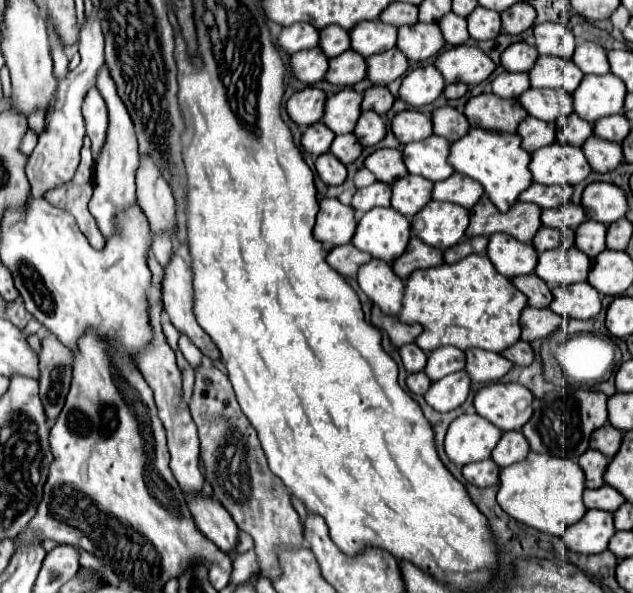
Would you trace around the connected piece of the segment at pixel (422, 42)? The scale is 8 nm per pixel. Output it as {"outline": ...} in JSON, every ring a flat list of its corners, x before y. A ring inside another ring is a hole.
{"outline":[[417,22,413,26,401,26,399,36,397,36,397,48,415,62,427,60,431,56,437,56,439,50,443,48,445,40,441,34,441,28,431,22,423,24]]}

